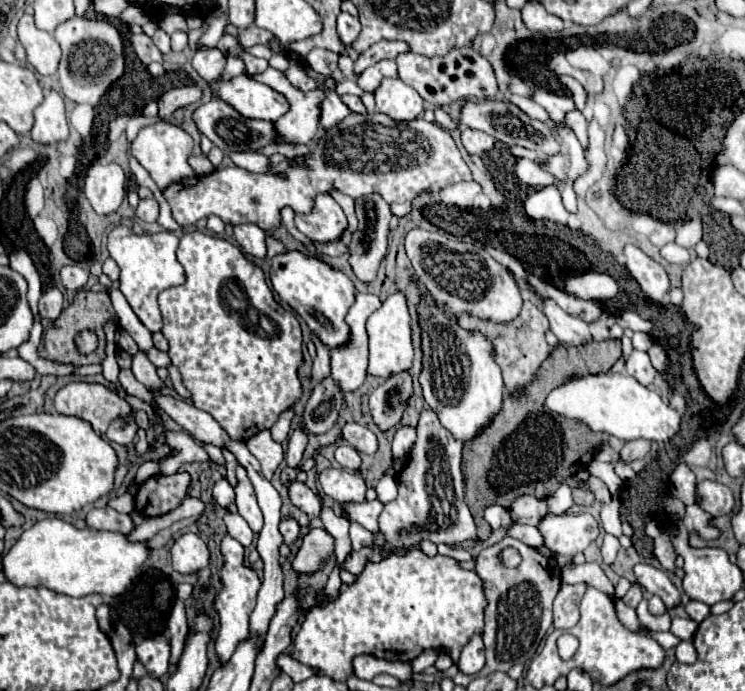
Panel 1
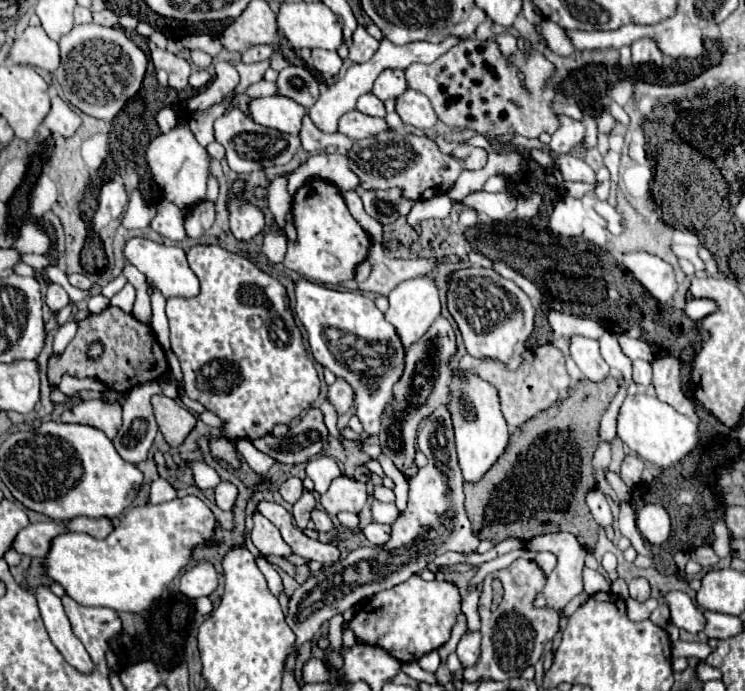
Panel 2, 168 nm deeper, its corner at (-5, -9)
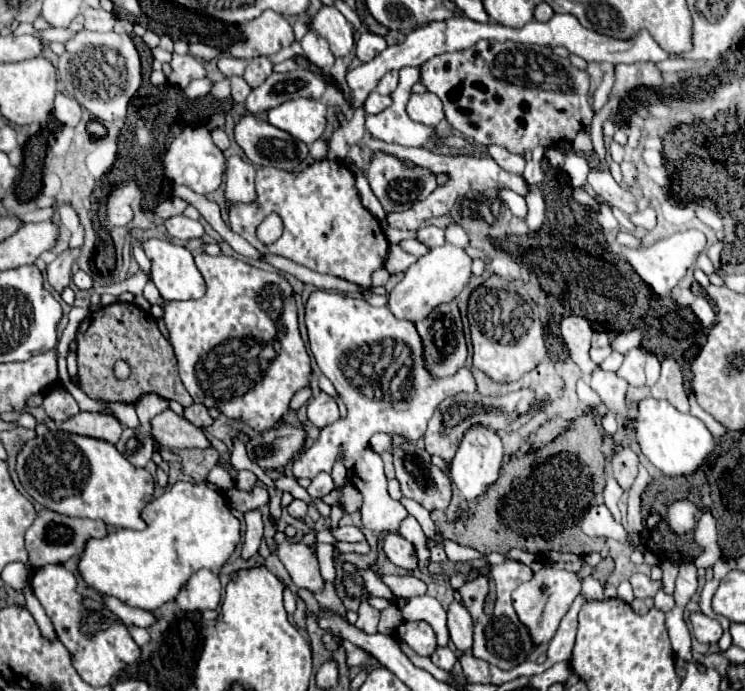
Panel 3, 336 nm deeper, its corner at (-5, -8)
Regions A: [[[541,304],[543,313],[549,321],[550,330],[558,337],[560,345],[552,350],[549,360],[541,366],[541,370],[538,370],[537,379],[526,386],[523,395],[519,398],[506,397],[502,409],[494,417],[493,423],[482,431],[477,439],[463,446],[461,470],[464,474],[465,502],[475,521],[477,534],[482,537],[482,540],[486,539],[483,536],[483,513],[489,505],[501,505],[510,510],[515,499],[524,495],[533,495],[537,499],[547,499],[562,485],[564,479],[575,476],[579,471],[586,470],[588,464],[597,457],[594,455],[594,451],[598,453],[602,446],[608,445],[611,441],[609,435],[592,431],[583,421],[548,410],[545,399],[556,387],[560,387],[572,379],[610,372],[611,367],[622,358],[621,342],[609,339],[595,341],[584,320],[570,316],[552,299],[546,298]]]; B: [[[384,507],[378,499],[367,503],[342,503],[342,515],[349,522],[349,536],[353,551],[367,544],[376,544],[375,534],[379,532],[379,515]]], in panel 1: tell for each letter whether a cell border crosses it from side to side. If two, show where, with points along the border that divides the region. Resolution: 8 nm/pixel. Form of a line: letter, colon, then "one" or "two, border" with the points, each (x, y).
A: two, border (592, 340), (580, 346), (564, 346), (560, 344)
B: two, border (342, 510), (345, 511), (350, 519), (361, 524), (374, 534)

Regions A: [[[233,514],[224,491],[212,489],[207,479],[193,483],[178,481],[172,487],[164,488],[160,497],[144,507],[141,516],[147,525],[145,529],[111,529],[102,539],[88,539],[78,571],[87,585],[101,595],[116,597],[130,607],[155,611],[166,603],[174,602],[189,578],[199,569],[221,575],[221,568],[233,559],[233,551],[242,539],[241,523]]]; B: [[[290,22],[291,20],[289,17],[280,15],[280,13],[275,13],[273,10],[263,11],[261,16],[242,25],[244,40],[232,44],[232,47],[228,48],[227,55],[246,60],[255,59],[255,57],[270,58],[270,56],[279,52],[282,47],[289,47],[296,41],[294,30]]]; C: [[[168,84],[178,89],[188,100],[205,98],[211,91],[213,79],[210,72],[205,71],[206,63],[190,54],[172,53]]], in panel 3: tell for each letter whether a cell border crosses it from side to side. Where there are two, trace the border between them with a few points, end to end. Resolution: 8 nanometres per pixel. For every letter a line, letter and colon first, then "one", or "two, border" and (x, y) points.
A: one
B: one
C: two, border (208, 76), (194, 78), (181, 92)

